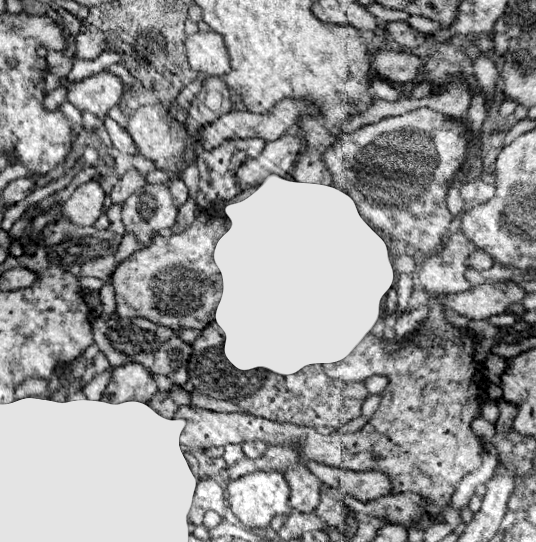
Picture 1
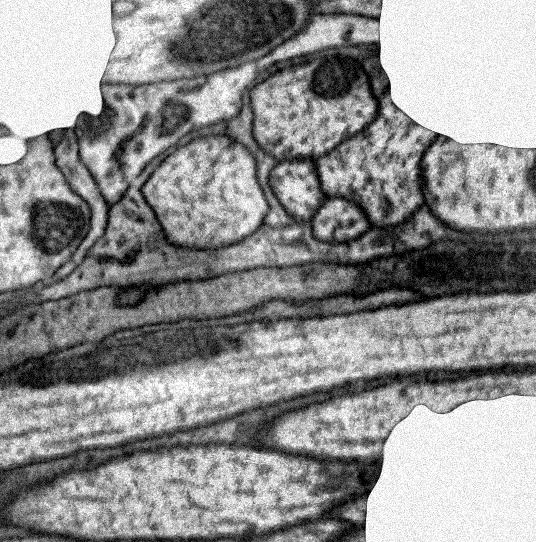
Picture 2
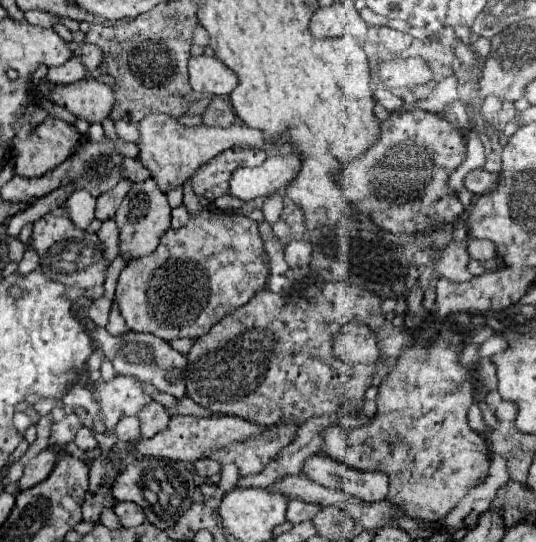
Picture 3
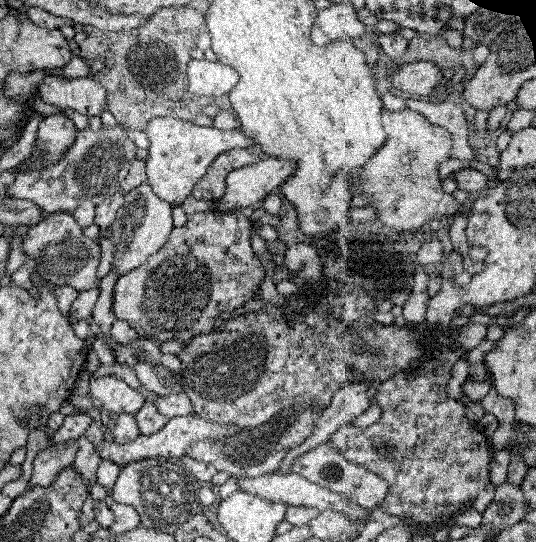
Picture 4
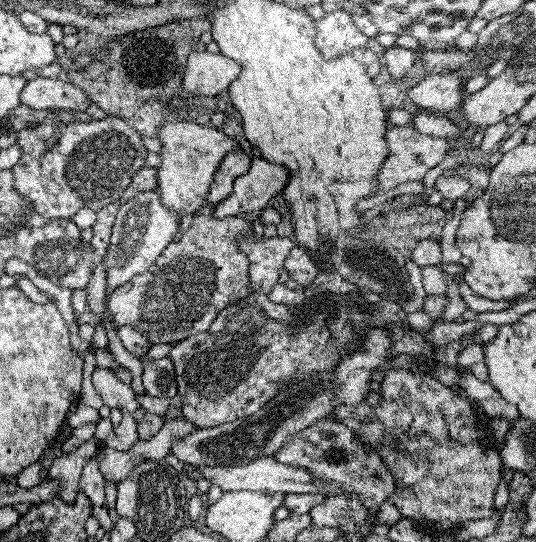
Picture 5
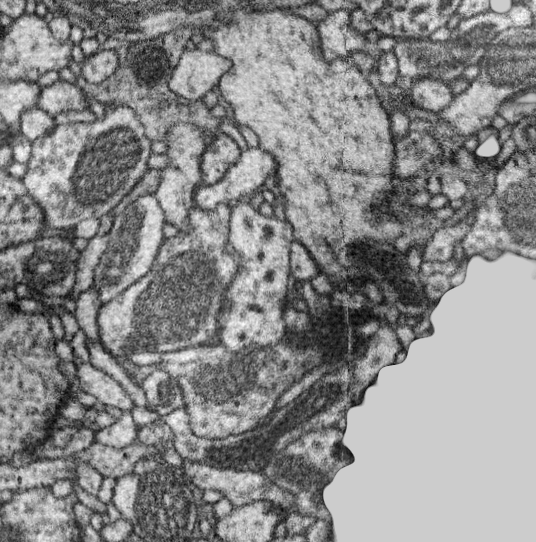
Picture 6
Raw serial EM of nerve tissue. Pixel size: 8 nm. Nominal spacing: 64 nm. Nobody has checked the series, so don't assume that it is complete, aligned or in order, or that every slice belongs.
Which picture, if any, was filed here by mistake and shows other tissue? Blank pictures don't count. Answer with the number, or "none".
2

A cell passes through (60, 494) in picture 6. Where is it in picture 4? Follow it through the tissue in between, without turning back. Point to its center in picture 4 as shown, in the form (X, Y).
(53, 460)

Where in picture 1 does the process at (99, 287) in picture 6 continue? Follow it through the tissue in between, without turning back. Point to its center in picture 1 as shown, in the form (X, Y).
(146, 214)

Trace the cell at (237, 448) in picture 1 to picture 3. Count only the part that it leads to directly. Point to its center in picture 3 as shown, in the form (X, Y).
(230, 474)

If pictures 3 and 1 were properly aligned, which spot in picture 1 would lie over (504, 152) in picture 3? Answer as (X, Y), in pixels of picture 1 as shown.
(496, 165)

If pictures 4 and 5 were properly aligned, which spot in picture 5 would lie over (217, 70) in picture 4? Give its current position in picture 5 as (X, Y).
(219, 65)

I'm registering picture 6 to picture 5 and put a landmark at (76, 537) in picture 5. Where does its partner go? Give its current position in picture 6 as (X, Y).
(66, 522)

